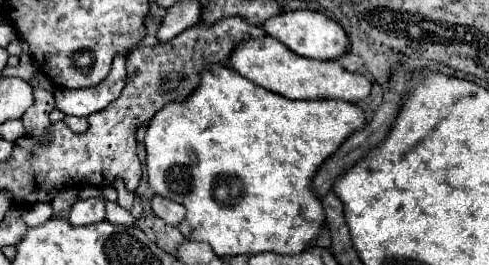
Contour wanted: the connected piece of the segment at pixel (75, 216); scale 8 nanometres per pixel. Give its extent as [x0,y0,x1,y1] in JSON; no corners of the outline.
[67,199,105,227]

